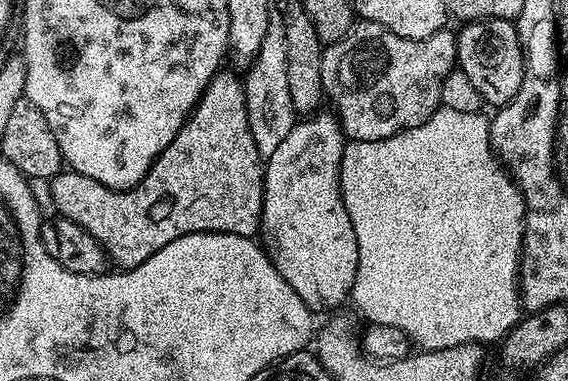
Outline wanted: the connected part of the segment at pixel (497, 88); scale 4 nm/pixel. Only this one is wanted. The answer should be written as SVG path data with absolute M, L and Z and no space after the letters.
M489 17L487 21L472 21L463 24L461 28L462 30L457 30L456 33L458 42L457 68L462 69L464 75L468 75L469 81L476 86L476 91L480 91L482 100L487 106L507 105L520 91L526 70L526 58L522 56L522 40L518 38L517 24L513 20L505 21Z

